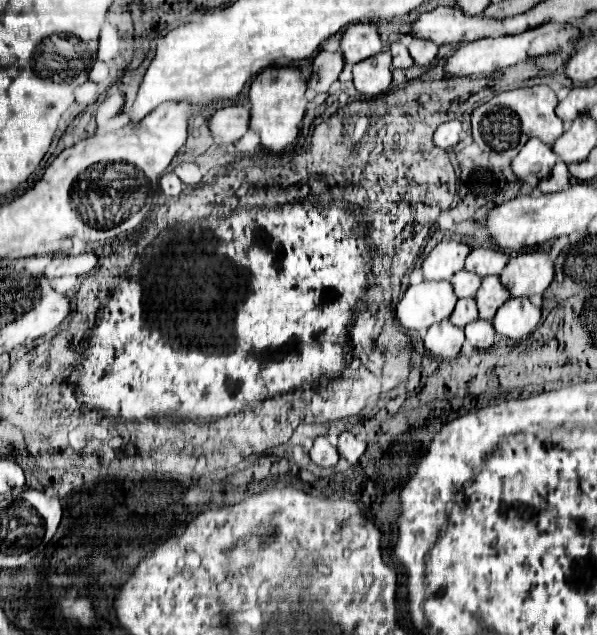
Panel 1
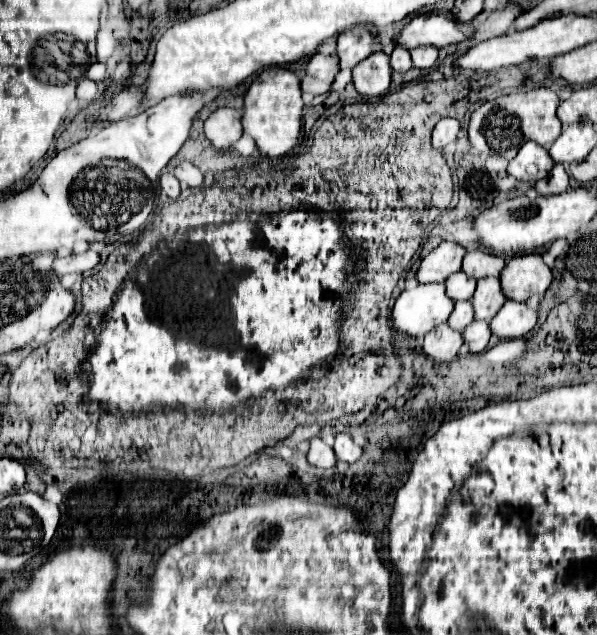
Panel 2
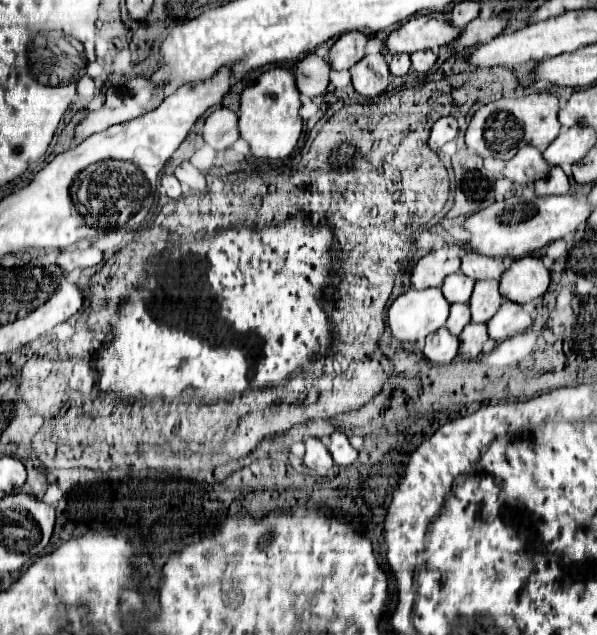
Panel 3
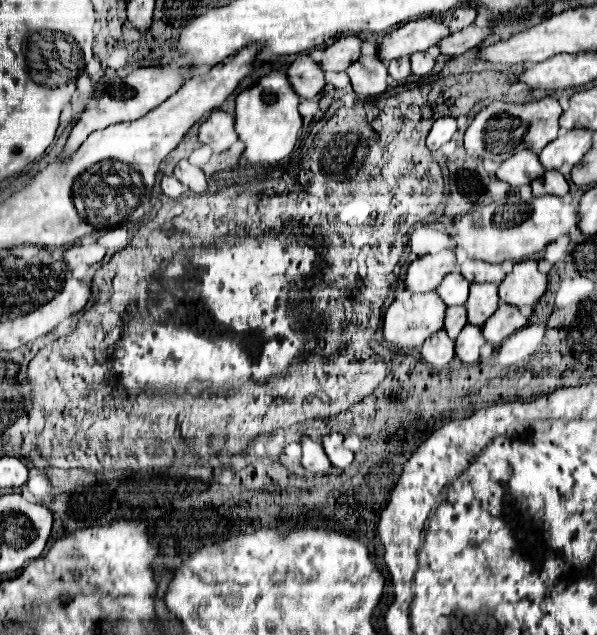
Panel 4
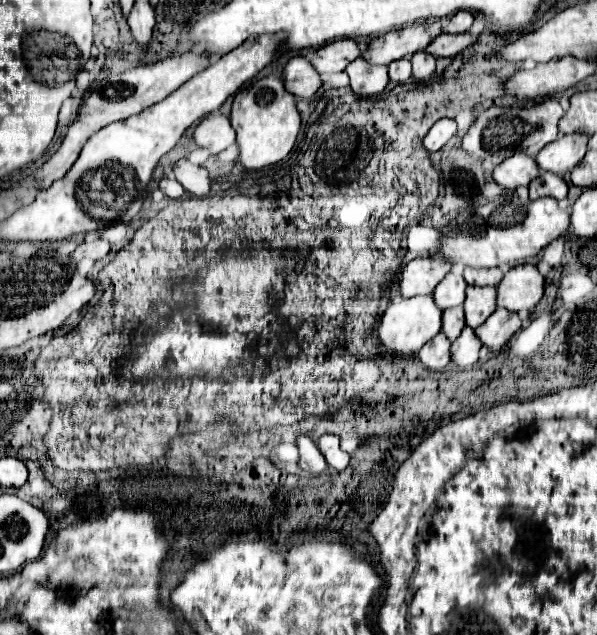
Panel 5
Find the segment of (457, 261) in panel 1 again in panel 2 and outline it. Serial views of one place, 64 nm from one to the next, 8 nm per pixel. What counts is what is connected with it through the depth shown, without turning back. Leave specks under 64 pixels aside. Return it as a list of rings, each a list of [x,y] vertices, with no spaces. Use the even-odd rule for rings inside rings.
[[[442,242],[436,246],[428,256],[420,260],[418,268],[418,282],[420,284],[436,284],[444,282],[450,274],[460,272],[460,264],[466,250],[454,242]]]

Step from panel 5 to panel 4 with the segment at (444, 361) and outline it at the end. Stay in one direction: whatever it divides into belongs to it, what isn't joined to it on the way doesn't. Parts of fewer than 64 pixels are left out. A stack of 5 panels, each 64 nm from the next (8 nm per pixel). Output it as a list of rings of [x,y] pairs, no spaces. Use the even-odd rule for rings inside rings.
[[[444,330],[436,332],[432,338],[428,338],[420,350],[420,356],[426,364],[430,364],[436,370],[446,368],[454,358],[454,342],[448,338]]]

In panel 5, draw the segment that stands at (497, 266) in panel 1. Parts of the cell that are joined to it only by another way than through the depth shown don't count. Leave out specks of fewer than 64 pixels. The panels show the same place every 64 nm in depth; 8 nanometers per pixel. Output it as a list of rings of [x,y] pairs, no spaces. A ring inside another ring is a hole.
[[[464,268],[464,280],[468,286],[498,286],[502,276],[500,268]]]

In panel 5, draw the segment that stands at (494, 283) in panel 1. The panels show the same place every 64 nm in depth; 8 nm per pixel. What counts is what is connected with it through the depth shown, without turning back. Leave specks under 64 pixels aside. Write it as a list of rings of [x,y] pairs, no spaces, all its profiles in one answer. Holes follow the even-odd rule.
[[[466,288],[464,316],[466,326],[478,328],[496,310],[496,288]]]

